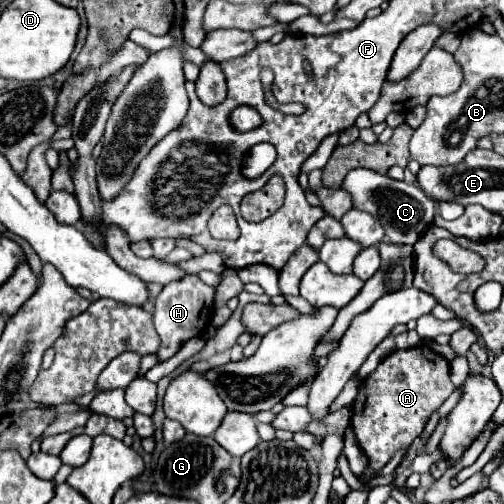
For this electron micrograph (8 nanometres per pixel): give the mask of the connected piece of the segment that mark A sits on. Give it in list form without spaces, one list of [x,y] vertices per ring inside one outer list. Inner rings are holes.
[[[427,344],[395,350],[387,356],[375,372],[371,372],[359,386],[359,394],[351,406],[351,426],[357,442],[369,458],[371,470],[381,470],[399,450],[409,448],[423,432],[429,416],[455,390],[449,380],[449,362],[433,352]]]

